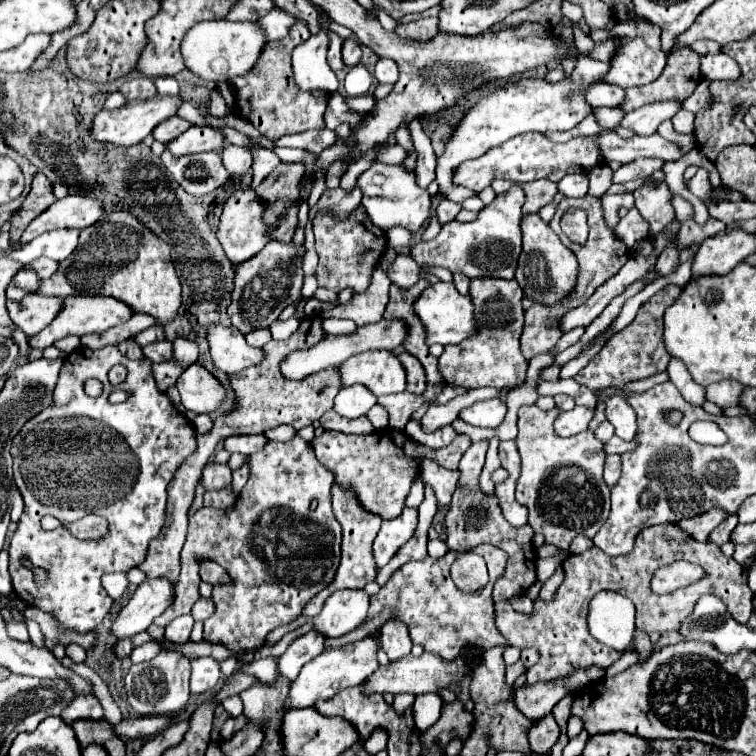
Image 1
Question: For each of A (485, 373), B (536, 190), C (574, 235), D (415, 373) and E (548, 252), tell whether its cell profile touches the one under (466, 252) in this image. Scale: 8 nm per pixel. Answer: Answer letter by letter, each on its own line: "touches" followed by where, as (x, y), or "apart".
A: touches (493, 277)
B: touches (524, 199)
C: apart
D: apart
E: touches (521, 247)

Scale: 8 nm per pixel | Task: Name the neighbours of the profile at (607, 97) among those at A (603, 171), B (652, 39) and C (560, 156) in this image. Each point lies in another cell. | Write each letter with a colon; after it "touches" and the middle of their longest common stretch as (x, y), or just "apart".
A: apart
B: touches (614, 84)
C: apart

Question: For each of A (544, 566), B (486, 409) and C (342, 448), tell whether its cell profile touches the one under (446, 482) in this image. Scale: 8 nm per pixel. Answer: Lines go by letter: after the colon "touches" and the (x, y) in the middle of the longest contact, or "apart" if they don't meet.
A: apart
B: apart
C: touches (435, 462)

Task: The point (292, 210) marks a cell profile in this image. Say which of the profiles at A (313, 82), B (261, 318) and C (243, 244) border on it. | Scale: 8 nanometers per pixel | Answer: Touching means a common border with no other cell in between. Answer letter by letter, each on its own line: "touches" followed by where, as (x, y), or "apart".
A: apart
B: touches (279, 241)
C: touches (262, 213)

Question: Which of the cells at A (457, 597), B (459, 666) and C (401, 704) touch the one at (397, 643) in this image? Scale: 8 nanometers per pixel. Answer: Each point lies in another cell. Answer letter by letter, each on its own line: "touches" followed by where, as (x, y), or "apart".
A: touches (407, 628)
B: touches (401, 657)
C: apart

